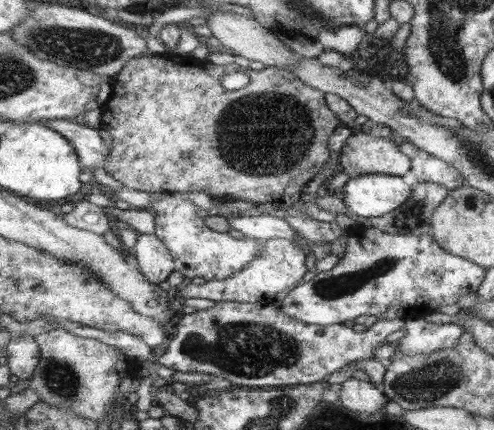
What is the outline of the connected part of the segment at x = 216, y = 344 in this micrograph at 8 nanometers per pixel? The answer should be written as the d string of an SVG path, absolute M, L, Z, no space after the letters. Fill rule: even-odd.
M221 301L216 302L211 308L190 315L180 315L174 334L166 344L166 351L157 358L157 362L185 373L210 373L224 377L238 387L270 388L318 384L332 373L342 370L347 364L373 357L375 349L389 344L385 339L397 329L403 329L405 324L406 321L401 319L377 320L370 328L359 332L343 324L323 327L323 325L309 325L305 321L297 321L285 314L280 305L273 303Z

